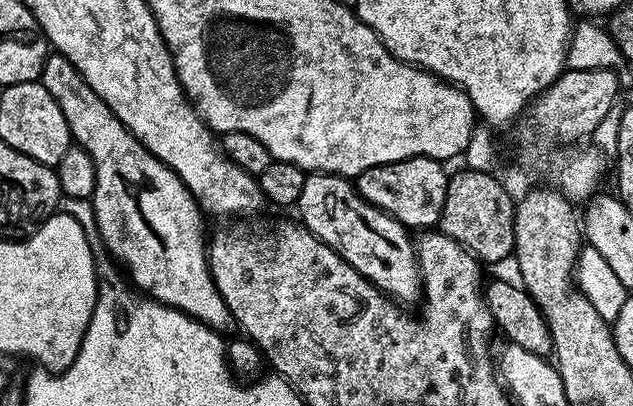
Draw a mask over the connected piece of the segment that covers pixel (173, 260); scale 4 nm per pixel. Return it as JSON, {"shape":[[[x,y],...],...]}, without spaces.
{"shape":[[[49,54],[38,82],[46,89],[46,93],[50,93],[50,97],[54,97],[54,101],[58,101],[58,109],[62,109],[62,117],[66,117],[66,125],[75,146],[86,149],[86,153],[90,153],[94,161],[96,180],[90,202],[94,209],[98,233],[108,254],[117,264],[122,265],[127,278],[143,294],[186,313],[218,332],[227,332],[227,327],[233,326],[232,314],[230,309],[226,309],[226,301],[222,301],[222,297],[217,293],[208,268],[206,235],[204,239],[206,219],[192,196],[192,191],[186,189],[182,180],[162,161],[158,161],[154,153],[147,151],[130,133],[130,129],[122,125],[122,121],[118,121],[106,101],[102,101],[102,97],[98,97],[98,93],[94,93],[94,89],[86,85],[78,69],[74,69],[74,65],[66,61],[66,57]]]}

